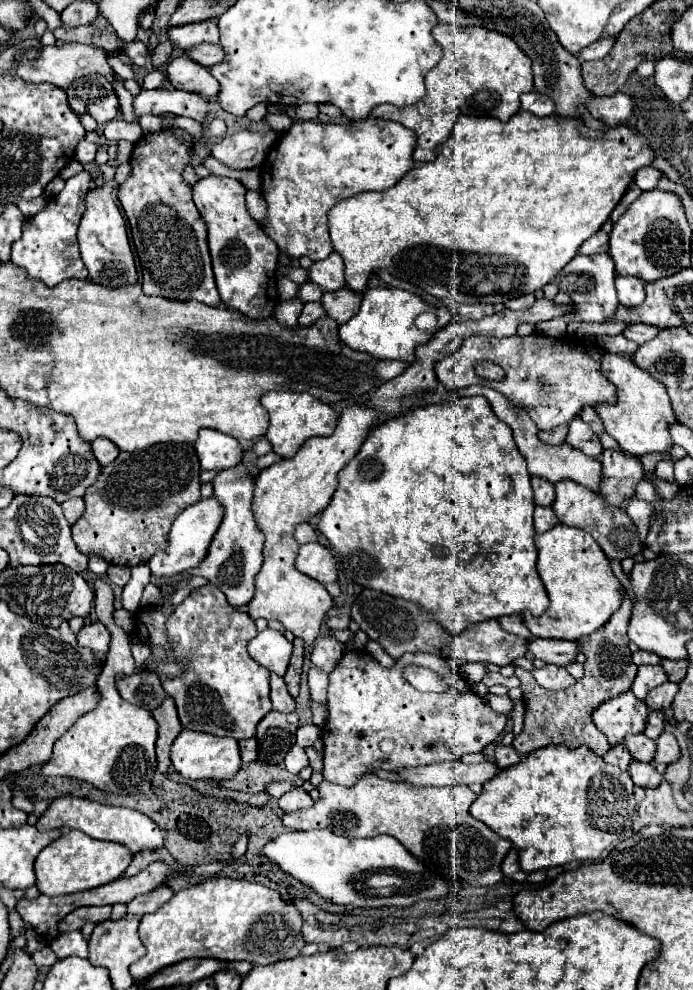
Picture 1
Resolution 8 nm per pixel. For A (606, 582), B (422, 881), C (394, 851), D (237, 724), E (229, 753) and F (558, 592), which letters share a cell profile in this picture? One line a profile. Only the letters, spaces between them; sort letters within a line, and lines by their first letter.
A F
B C
D
E

